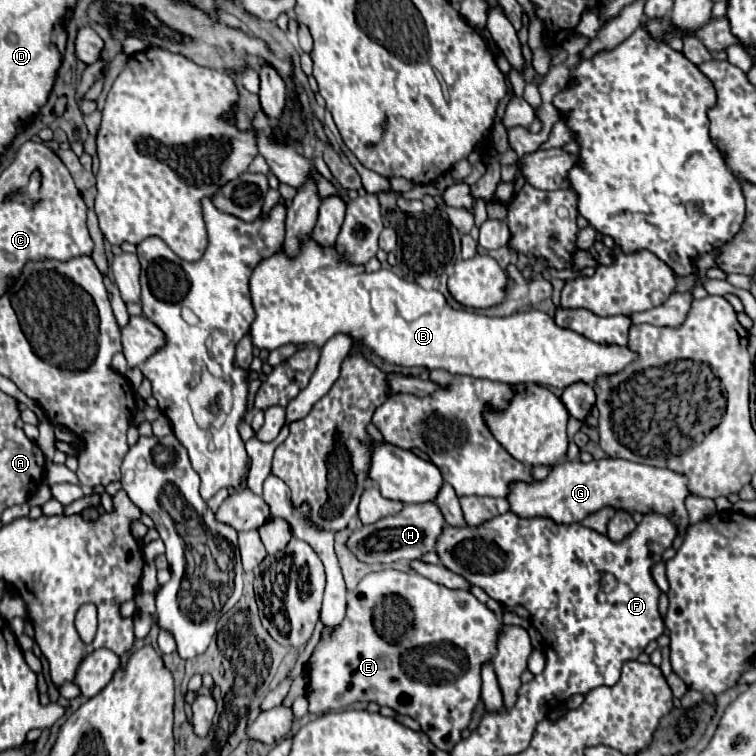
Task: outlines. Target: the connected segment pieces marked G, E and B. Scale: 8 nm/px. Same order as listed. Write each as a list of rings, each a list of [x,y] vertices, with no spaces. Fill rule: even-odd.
[[[603,458],[593,460],[589,464],[583,462],[559,462],[553,466],[551,474],[543,482],[533,484],[513,484],[511,492],[507,496],[511,504],[511,512],[523,518],[533,516],[545,516],[559,524],[575,524],[581,522],[585,516],[611,506],[615,510],[625,510],[629,514],[663,514],[671,518],[671,522],[677,526],[679,534],[683,536],[689,528],[689,512],[685,508],[685,500],[689,496],[687,478],[679,472],[667,470],[667,468],[653,468],[621,458]]]
[[[371,572],[353,592],[349,592],[343,624],[333,632],[323,632],[309,666],[305,668],[311,678],[307,686],[309,712],[325,714],[331,710],[343,710],[355,702],[377,702],[379,706],[389,706],[399,714],[415,718],[437,748],[451,752],[451,748],[461,740],[461,732],[471,722],[481,694],[481,664],[497,654],[497,640],[503,628],[503,620],[499,620],[499,616],[469,590],[449,590],[425,576],[417,576],[415,572]],[[389,616],[409,616],[407,628],[391,628],[393,618]]]
[[[311,238],[301,246],[301,254],[297,258],[287,258],[283,252],[277,252],[275,256],[263,260],[253,270],[249,286],[257,314],[255,322],[251,324],[251,336],[253,344],[261,350],[275,350],[289,342],[313,344],[321,348],[333,334],[345,332],[351,334],[357,344],[371,348],[385,362],[401,366],[425,366],[429,370],[441,368],[451,374],[487,378],[493,382],[509,384],[513,388],[529,382],[547,388],[567,388],[575,382],[593,386],[599,376],[619,374],[629,362],[639,358],[639,354],[627,346],[601,346],[573,330],[561,328],[551,316],[539,310],[495,318],[465,308],[453,308],[441,292],[423,290],[415,282],[407,282],[391,270],[365,274],[363,266],[349,266],[339,262],[339,256],[333,252],[333,248],[321,248]]]

